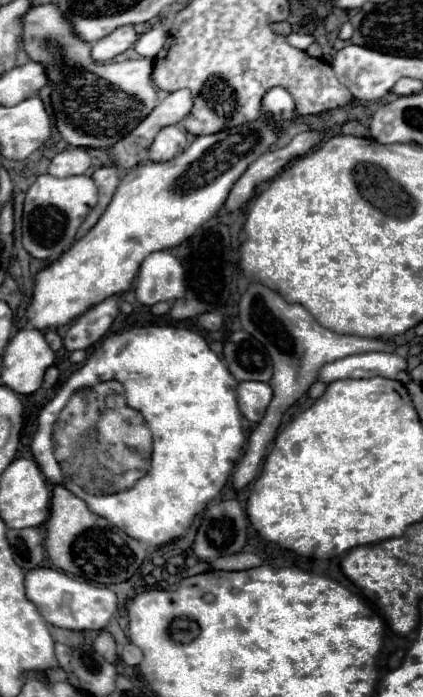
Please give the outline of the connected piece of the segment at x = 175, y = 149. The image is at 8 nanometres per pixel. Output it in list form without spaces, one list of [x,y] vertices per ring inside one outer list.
[[[180,125],[164,127],[150,145],[150,161],[170,161],[186,149],[186,131]]]

